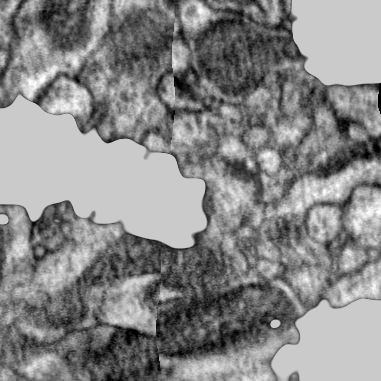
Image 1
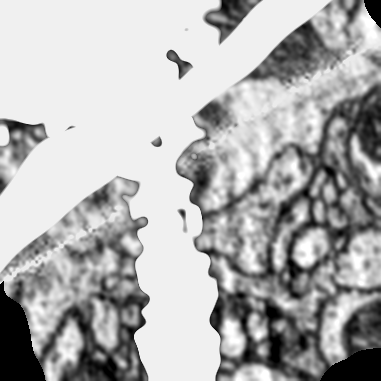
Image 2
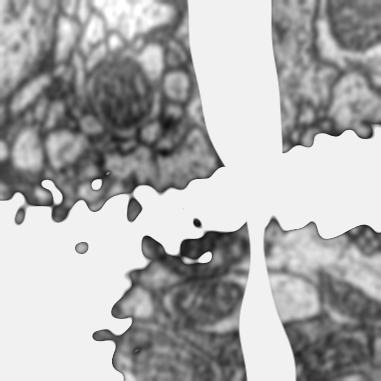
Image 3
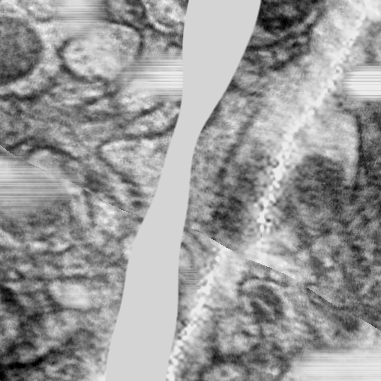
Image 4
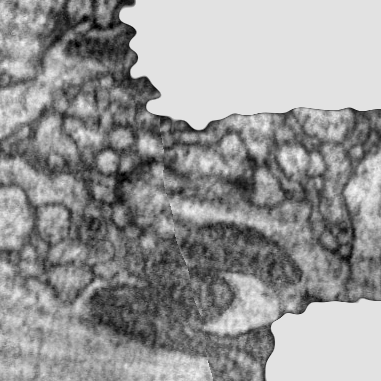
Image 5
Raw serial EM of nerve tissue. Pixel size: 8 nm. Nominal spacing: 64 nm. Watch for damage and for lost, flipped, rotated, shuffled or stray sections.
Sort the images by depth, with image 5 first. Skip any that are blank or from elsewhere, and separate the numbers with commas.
5, 1, 3, 4, 2

